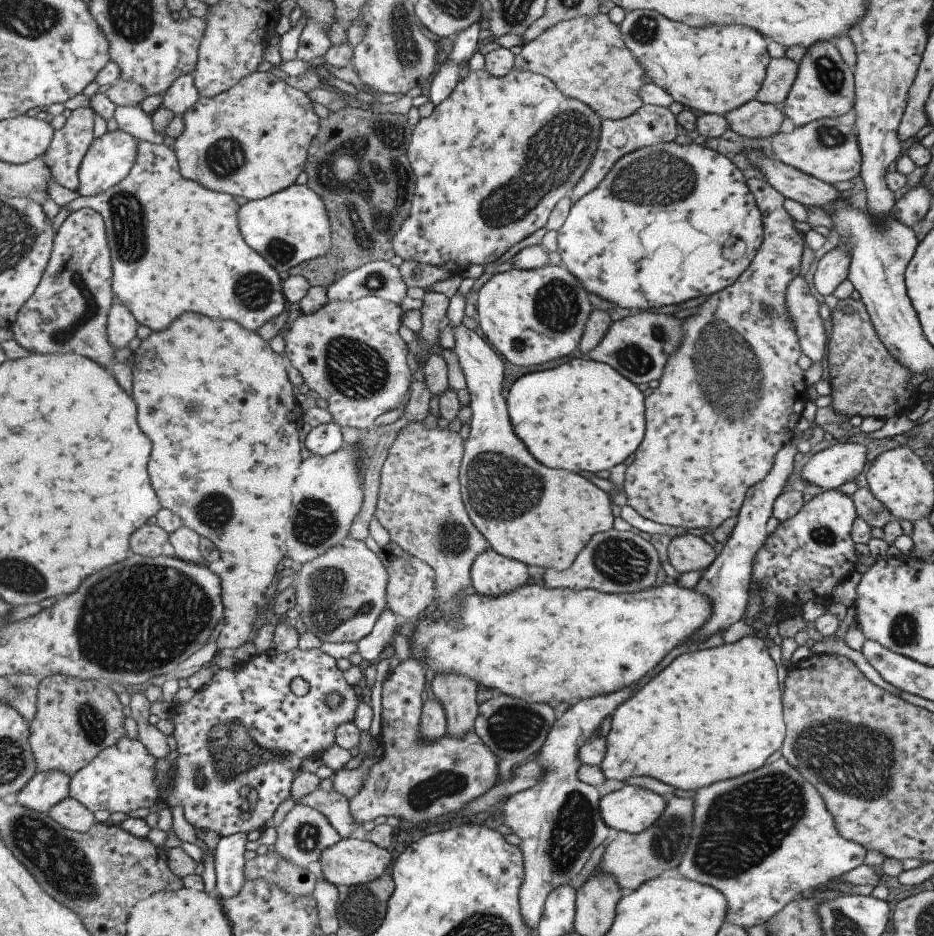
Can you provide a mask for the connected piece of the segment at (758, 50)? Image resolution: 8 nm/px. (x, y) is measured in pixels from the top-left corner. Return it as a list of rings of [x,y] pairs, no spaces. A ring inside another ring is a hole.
[[[635,10],[624,16],[619,30],[625,46],[649,80],[667,91],[673,101],[691,110],[724,115],[756,98],[770,58],[764,36],[755,30],[743,26],[691,28],[651,10]]]

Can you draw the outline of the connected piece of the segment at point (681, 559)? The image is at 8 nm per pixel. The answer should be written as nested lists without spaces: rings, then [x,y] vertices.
[[[684,534],[670,538],[666,549],[669,564],[675,572],[704,571],[716,557],[711,545],[700,536]]]

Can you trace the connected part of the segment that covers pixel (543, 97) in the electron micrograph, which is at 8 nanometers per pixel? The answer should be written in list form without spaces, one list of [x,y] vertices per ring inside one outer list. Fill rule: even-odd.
[[[485,69],[470,71],[458,82],[449,96],[440,102],[429,116],[420,118],[412,127],[412,135],[406,148],[407,160],[415,177],[413,202],[407,218],[390,240],[394,254],[403,261],[438,266],[448,273],[460,274],[470,264],[489,264],[497,260],[513,244],[544,226],[555,203],[565,195],[569,196],[575,183],[581,178],[596,151],[599,138],[599,118],[585,104],[563,96],[557,87],[544,76],[537,73],[511,69],[505,76],[491,76]]]

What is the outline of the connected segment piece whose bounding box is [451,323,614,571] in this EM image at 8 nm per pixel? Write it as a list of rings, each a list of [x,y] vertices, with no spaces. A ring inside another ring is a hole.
[[[462,323],[451,331],[454,340],[452,351],[457,356],[466,382],[468,406],[472,412],[468,425],[469,435],[463,444],[458,468],[460,497],[469,520],[497,554],[535,568],[565,570],[571,566],[591,536],[612,528],[614,516],[611,514],[610,498],[577,473],[565,469],[549,470],[529,454],[523,443],[515,436],[506,411],[506,402],[500,396],[503,378],[501,358],[483,337],[467,329]]]

